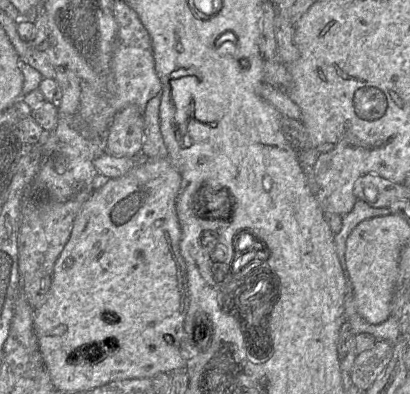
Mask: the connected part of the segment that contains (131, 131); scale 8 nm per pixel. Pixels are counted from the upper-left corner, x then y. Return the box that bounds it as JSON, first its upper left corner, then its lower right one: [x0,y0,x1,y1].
[104,104,144,157]

